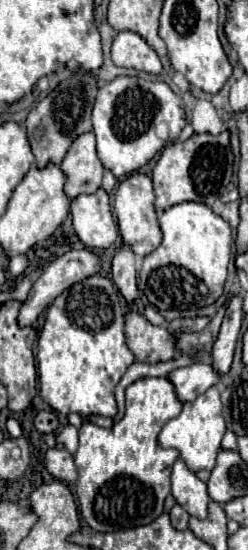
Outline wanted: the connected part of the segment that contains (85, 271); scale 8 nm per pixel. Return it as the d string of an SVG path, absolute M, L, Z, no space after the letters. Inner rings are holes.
M85 246L71 248L69 252L65 252L65 254L61 254L59 258L55 258L55 260L43 270L43 274L33 282L33 288L31 288L31 292L29 292L23 308L21 308L21 312L19 312L19 326L31 326L31 324L39 318L39 314L41 314L49 304L53 304L53 300L55 300L61 292L65 292L65 290L71 288L73 284L77 284L77 282L93 276L93 274L99 274L99 272L101 272L101 260L99 260L99 256L97 256L95 252L91 252L89 248L85 248Z

